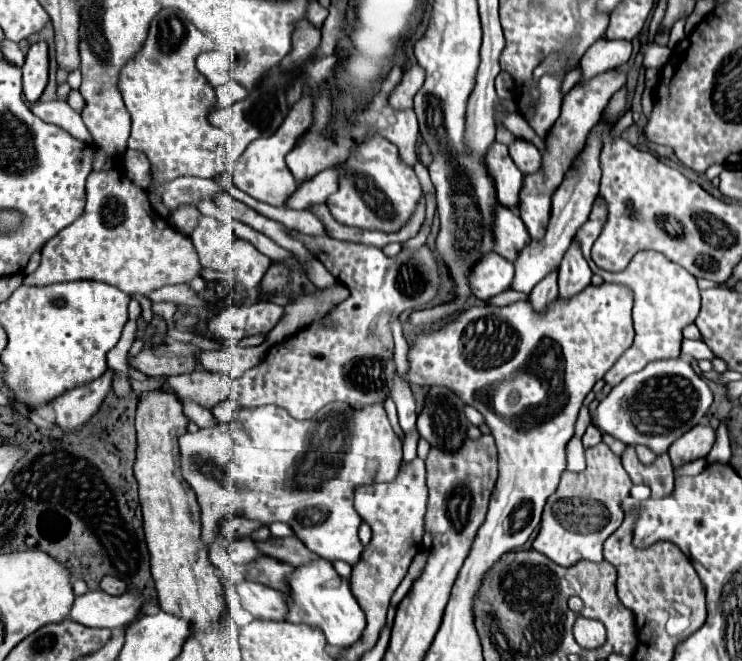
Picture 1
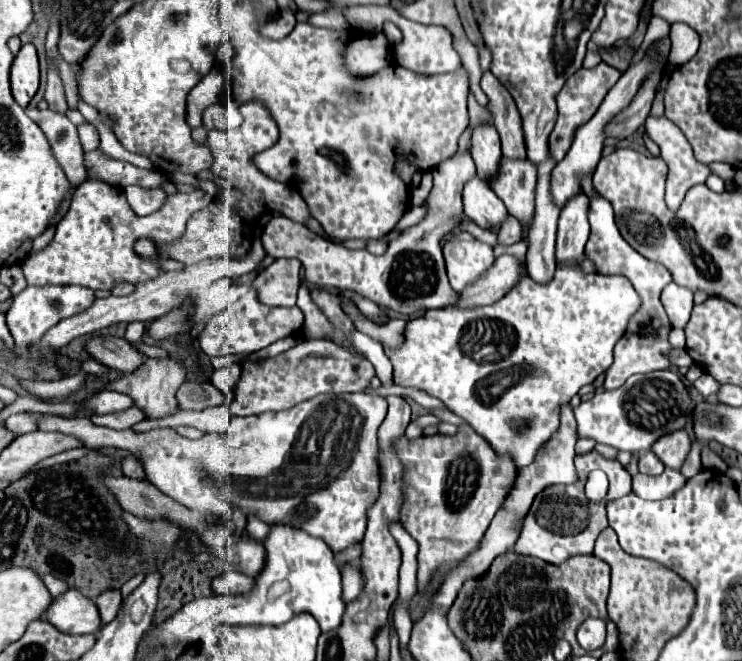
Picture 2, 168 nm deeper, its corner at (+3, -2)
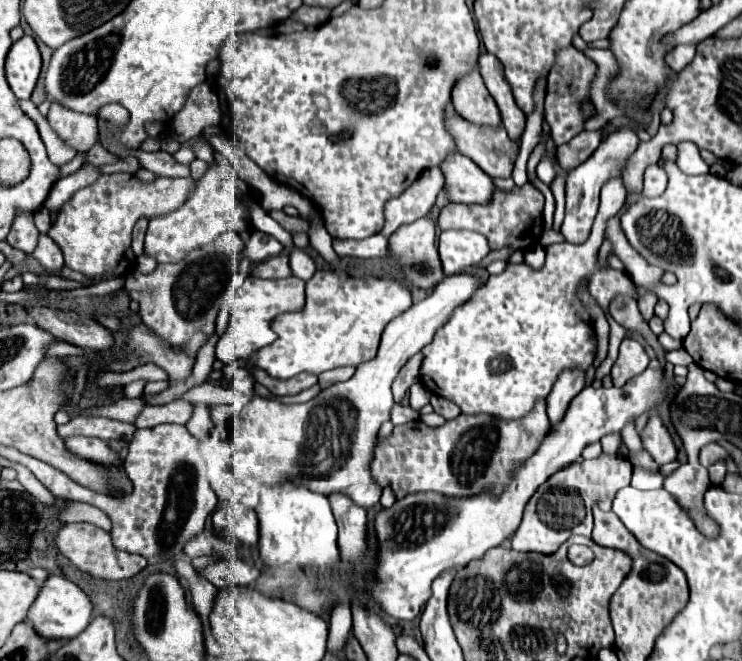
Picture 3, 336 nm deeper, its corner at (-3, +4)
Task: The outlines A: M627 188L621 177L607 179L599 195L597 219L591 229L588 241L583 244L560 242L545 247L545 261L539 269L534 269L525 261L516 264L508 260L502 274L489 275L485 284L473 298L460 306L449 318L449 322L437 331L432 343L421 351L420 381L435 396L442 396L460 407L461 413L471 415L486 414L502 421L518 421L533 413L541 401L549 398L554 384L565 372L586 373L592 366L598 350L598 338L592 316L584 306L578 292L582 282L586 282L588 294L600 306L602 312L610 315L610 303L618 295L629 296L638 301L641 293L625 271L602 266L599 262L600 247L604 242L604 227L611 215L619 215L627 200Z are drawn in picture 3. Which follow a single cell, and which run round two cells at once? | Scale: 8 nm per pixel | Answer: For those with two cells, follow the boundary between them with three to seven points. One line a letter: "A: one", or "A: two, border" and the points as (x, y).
A: one

